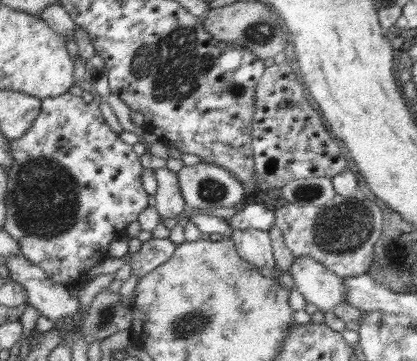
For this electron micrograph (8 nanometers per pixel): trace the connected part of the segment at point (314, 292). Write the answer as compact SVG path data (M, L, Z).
M294 257L288 272L294 278L294 288L319 311L332 312L338 303L346 302L344 278L314 259Z

